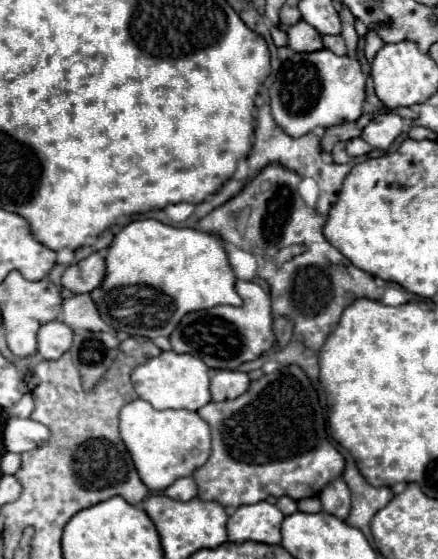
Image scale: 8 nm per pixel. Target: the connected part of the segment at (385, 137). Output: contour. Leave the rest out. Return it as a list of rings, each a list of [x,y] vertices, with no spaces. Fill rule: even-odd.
[[[376,114],[370,124],[362,130],[362,140],[370,146],[386,150],[394,138],[402,132],[402,118],[396,114]]]

